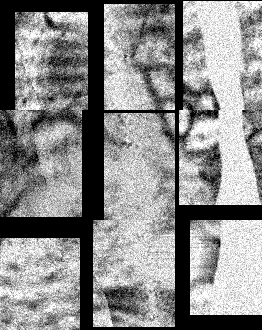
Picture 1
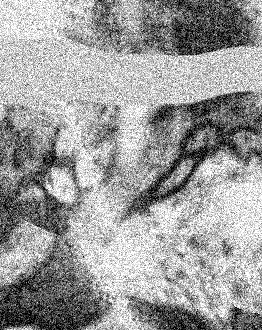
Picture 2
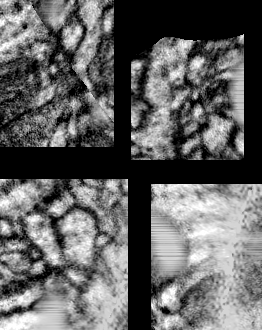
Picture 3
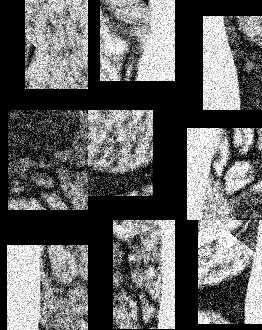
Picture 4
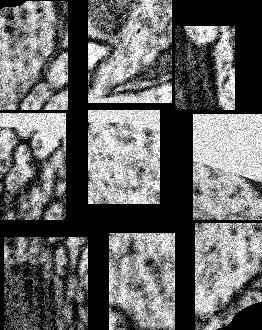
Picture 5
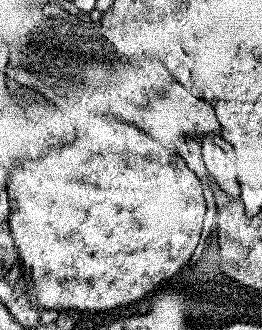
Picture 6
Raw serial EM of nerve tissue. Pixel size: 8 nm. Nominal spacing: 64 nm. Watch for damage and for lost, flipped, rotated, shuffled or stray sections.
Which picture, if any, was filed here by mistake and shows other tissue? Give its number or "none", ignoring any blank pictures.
3

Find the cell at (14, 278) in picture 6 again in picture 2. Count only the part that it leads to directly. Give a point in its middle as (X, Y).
(245, 319)

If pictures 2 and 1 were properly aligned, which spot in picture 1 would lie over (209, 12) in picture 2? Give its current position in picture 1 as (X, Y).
(76, 40)

